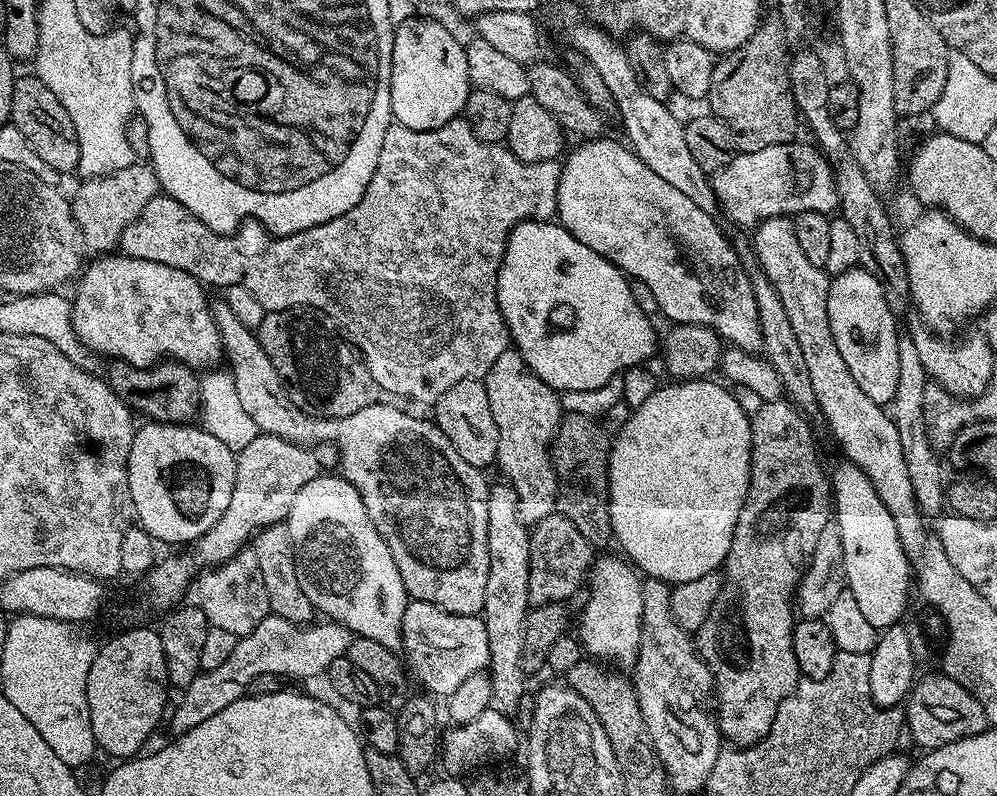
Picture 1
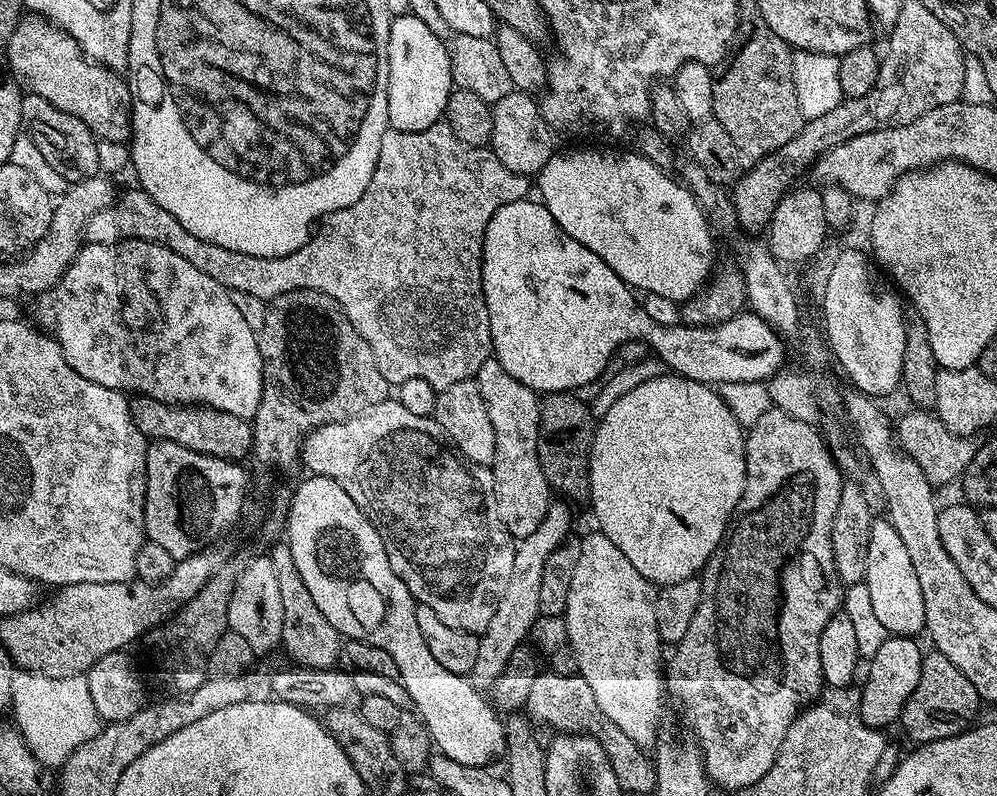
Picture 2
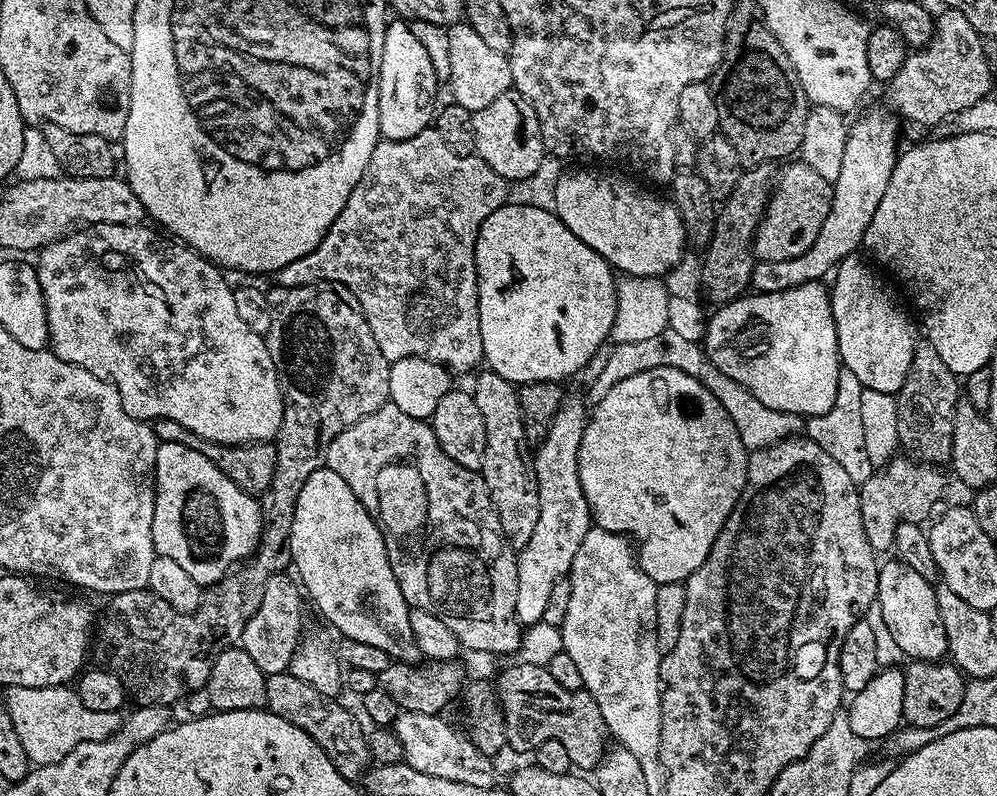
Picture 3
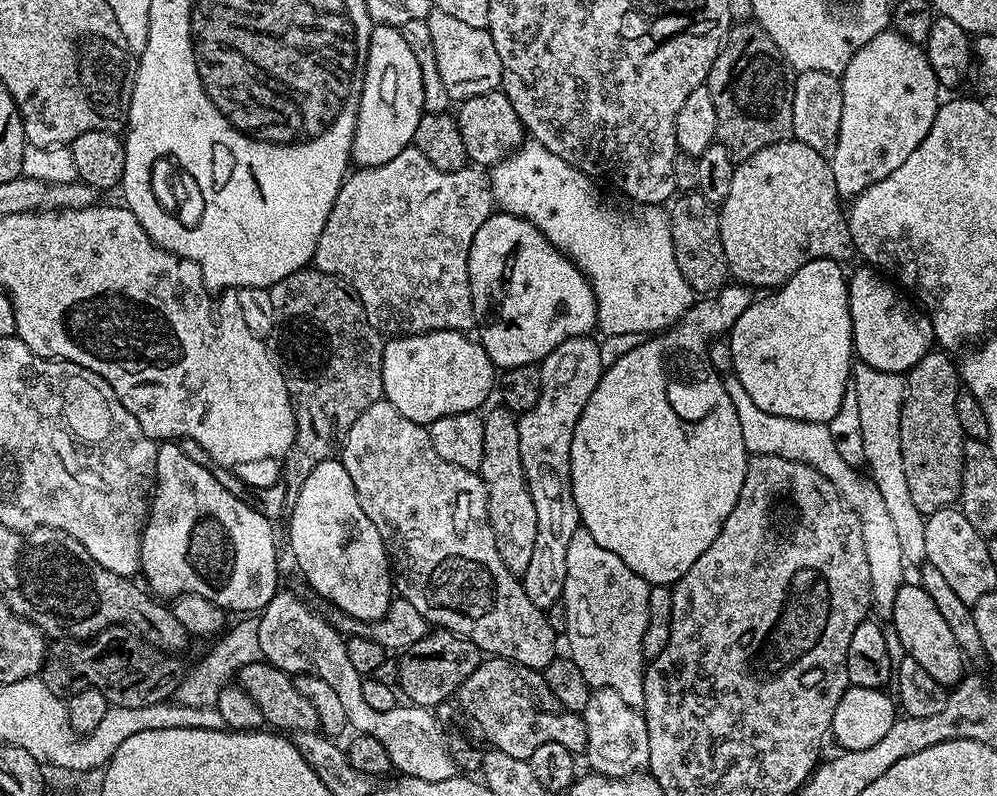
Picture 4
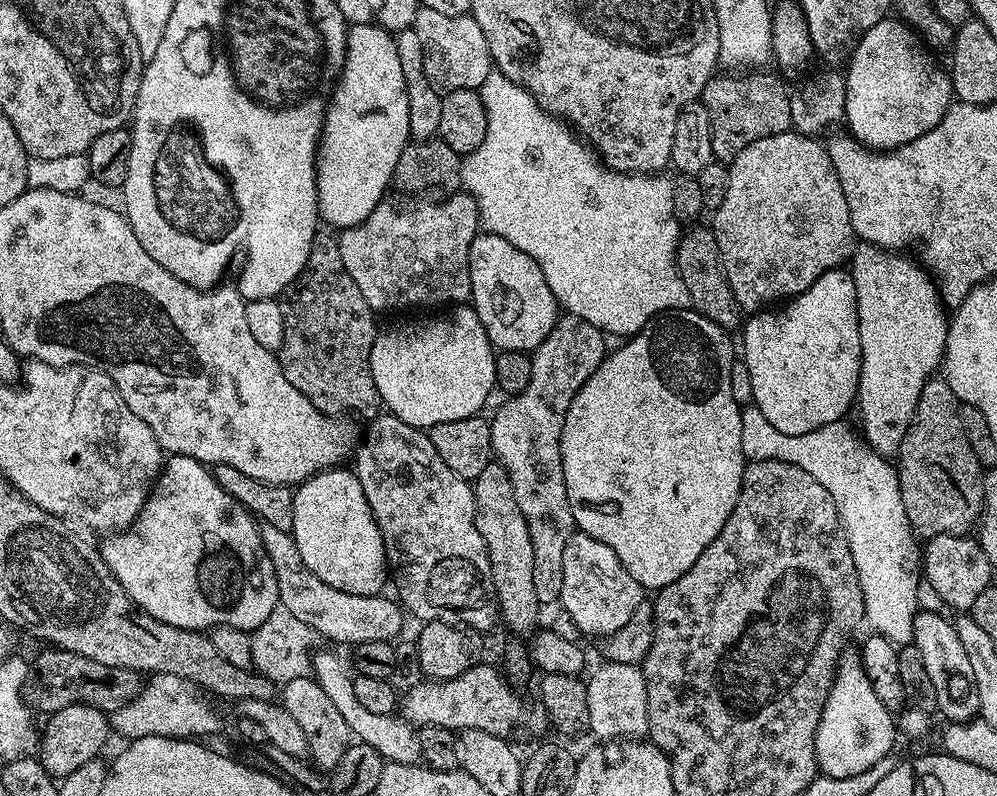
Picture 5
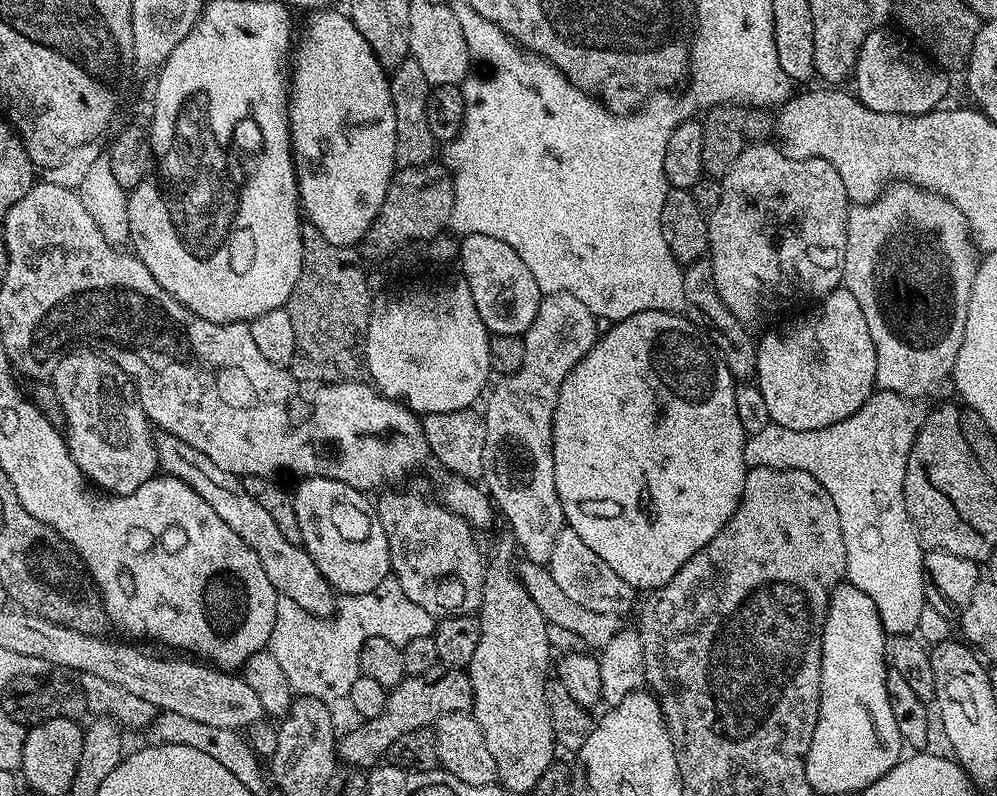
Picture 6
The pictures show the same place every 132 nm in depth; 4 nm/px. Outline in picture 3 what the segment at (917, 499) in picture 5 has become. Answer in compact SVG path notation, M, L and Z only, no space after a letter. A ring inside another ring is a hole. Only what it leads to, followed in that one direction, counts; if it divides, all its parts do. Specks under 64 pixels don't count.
M917 343L905 382L895 398L901 445L905 449L908 447L907 451L915 454L921 461L933 466L947 465L952 459L954 418L956 405L962 400L962 384L950 370L950 366L942 362L938 350L934 350L932 344Z

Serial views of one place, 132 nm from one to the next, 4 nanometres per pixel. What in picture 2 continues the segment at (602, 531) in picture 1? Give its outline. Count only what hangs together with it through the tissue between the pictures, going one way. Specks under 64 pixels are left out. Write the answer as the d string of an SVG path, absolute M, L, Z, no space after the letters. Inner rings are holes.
M550 392L540 402L540 431L543 438L538 442L540 464L553 493L560 492L565 501L577 502L589 499L588 467L592 439L596 433L591 407L570 392Z

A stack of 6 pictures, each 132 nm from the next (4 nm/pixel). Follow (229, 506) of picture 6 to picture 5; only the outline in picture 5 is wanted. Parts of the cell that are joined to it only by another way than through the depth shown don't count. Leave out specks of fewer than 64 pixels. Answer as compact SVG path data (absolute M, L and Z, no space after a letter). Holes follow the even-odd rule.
M260 524L262 546L274 566L274 578L278 582L280 595L279 607L290 610L298 622L306 622L317 637L325 636L336 644L355 646L362 642L395 641L396 635L404 628L406 612L395 599L387 600L387 595L363 596L362 594L346 594L342 590L334 590L334 586L326 586L314 570L306 570L306 562L302 562L302 554L298 554L298 546L292 540L291 532L283 532L275 526Z

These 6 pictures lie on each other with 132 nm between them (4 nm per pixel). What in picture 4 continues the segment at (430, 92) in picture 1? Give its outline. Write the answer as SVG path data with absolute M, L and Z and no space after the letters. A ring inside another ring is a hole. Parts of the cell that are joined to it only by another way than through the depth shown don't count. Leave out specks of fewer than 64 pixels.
M389 24L373 27L359 94L351 159L362 168L382 166L412 144L414 130L418 130L418 122L425 113L422 72L418 70L410 42L402 38L399 28L392 28Z

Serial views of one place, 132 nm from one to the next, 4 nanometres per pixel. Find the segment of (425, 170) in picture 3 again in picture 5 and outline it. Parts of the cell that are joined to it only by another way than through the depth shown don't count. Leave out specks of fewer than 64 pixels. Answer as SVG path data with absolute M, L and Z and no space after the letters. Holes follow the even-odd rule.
M463 190L453 191L445 200L391 200L385 198L368 217L365 218L358 226L343 229L339 233L338 247L340 257L342 258L342 266L346 266L346 274L350 274L350 278L354 278L354 286L358 286L358 290L362 290L362 294L368 300L368 304L372 307L373 313L392 312L395 308L424 308L420 310L428 310L431 304L444 304L440 306L460 306L471 297L472 287L470 286L470 270L468 269L468 255L470 254L470 242L474 242L474 238L478 235L480 228L480 215L478 214L478 206L474 202L474 198Z

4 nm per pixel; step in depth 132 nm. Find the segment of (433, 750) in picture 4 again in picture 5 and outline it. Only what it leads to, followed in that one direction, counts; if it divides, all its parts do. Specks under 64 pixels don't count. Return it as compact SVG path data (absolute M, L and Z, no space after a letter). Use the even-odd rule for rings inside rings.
M320 652L314 656L310 664L310 672L318 682L318 686L322 690L326 690L330 702L334 702L334 706L338 706L338 714L342 714L342 718L346 718L349 733L359 743L374 746L374 750L378 750L378 754L384 757L389 764L419 765L421 763L420 737L417 729L399 715L378 714L375 716L371 710L366 710L366 706L362 706L358 702L358 698L354 698L353 677L344 673L344 664L334 653Z

